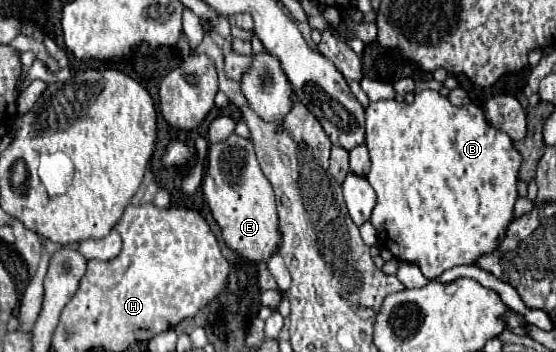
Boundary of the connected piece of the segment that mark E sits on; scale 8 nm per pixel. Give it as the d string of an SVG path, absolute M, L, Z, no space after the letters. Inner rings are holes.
M231 134L223 142L209 144L207 152L207 170L203 176L201 190L209 202L213 218L221 226L225 244L237 252L239 256L259 264L261 260L269 260L273 252L277 252L281 234L277 230L277 208L275 196L269 180L263 176L251 140Z

